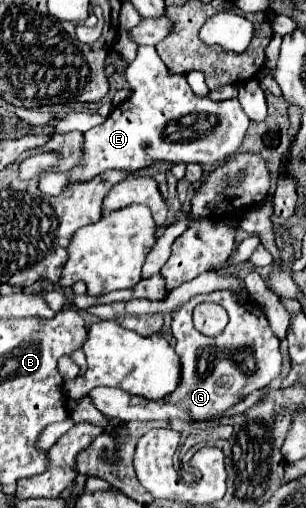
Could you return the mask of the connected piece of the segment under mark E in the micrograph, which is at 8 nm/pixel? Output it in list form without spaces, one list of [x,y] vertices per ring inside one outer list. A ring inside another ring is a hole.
[[[138,46],[136,60],[126,68],[126,80],[132,96],[116,106],[104,124],[84,132],[82,164],[68,174],[44,174],[38,188],[48,196],[58,196],[72,180],[90,180],[104,170],[122,168],[136,172],[150,166],[154,160],[184,162],[212,166],[234,156],[248,130],[248,116],[238,100],[214,102],[208,96],[196,96],[184,74],[168,72],[154,46]]]

